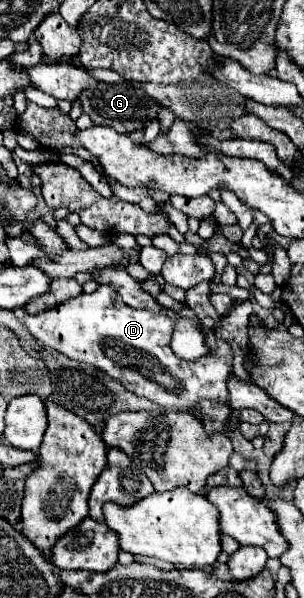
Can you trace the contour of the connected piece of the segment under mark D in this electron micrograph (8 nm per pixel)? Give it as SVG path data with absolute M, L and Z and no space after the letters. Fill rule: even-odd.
M100 285L90 295L80 293L78 297L66 299L42 315L24 315L20 321L42 345L52 347L70 359L102 369L120 381L130 393L146 397L162 409L184 411L200 399L228 403L226 379L232 371L230 345L216 339L214 331L204 331L210 355L198 361L178 359L170 349L170 333L174 323L158 311L132 309L110 285ZM86 337L92 337L92 341L86 341Z

